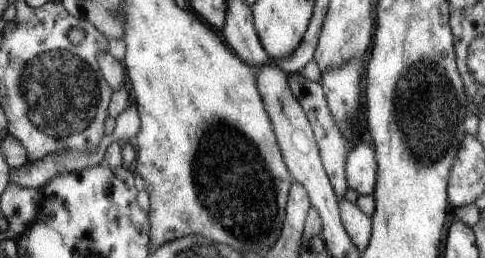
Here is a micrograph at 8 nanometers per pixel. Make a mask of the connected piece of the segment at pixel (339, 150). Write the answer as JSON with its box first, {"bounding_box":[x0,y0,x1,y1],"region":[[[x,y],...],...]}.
{"bounding_box":[286,72,349,199],"region":[[[300,72],[288,74],[286,80],[288,80],[288,88],[292,90],[294,98],[298,100],[298,104],[302,106],[306,118],[308,118],[312,125],[326,174],[330,177],[334,192],[340,199],[345,196],[345,192],[349,188],[347,186],[345,172],[346,157],[349,151],[346,148],[346,140],[344,140],[340,128],[336,126],[336,120],[334,120],[332,114],[330,114],[330,109],[328,108],[322,85],[318,82],[308,80],[307,77]]]}

